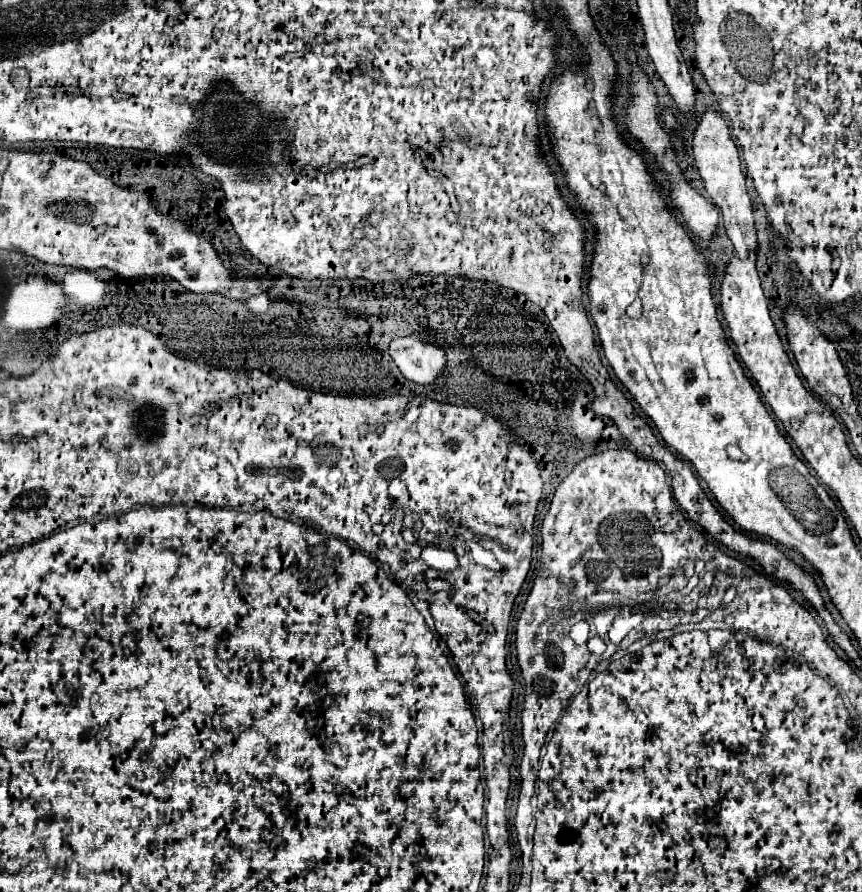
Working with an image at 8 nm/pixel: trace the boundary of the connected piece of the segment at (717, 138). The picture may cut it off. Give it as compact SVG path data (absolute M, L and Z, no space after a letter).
M706 110L698 122L698 128L694 132L694 158L696 158L696 166L704 180L710 200L720 208L722 222L728 232L728 238L734 244L736 256L748 258L748 254L758 248L756 226L754 226L754 216L752 216L752 202L746 190L746 178L744 178L742 166L740 166L738 146L732 140L724 118L714 110Z

